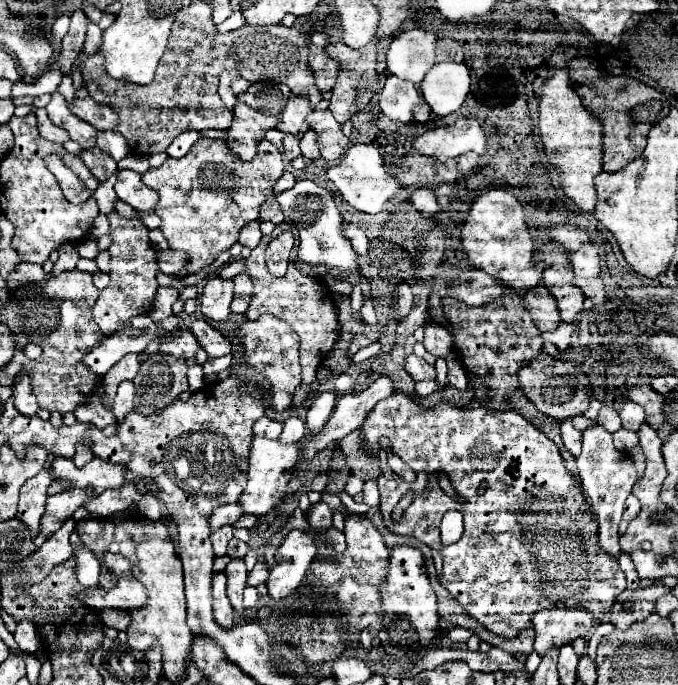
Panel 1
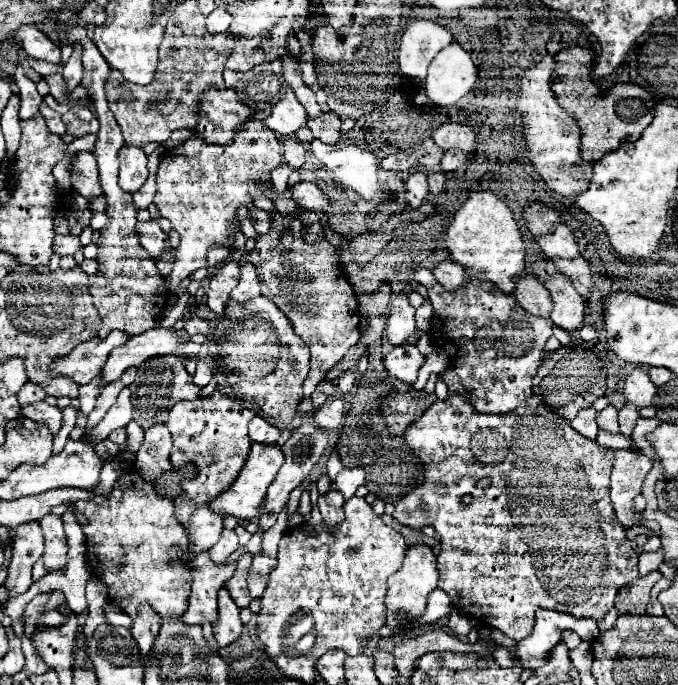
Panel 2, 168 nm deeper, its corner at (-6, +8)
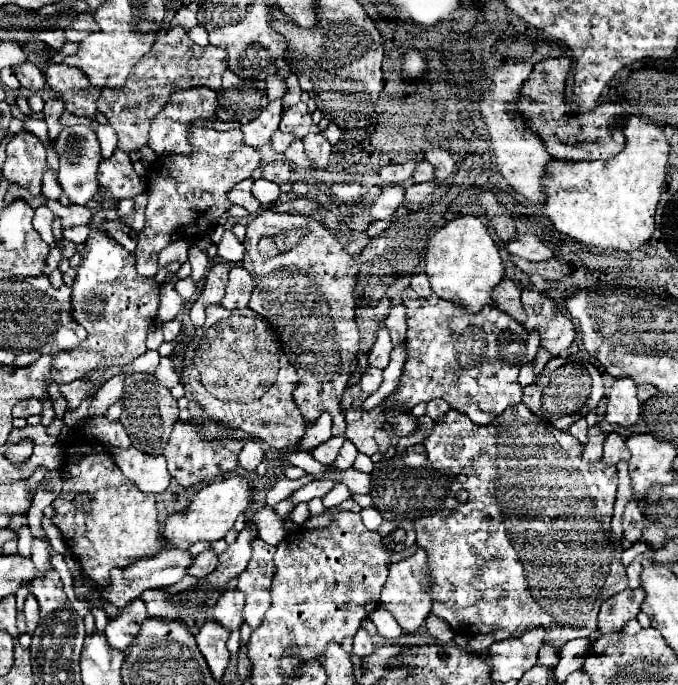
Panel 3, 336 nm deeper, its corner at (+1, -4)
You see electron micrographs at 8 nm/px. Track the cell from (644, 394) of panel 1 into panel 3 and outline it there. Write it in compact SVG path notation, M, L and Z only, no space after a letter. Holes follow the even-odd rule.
M629 378L615 380L609 392L609 404L605 418L611 424L619 426L633 426L639 418L639 398L637 398L637 384Z

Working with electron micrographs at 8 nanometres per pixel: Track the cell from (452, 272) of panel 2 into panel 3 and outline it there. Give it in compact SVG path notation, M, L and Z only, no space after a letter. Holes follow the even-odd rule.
M413 274L411 276L411 288L421 296L421 298L427 298L433 294L431 290L431 284L429 284L429 278L425 274Z

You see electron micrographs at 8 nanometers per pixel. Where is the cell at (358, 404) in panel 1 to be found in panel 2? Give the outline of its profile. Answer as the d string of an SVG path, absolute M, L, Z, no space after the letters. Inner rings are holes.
M304 424L304 426L300 426L300 428L296 428L296 430L292 432L292 436L288 438L288 442L282 446L284 464L282 464L282 468L280 468L276 480L274 480L274 482L270 484L270 488L268 488L268 496L266 496L266 500L264 500L264 512L262 512L260 518L258 518L258 528L260 528L260 530L268 530L268 528L274 526L274 522L276 522L280 510L282 510L282 508L286 506L286 502L288 502L290 490L296 488L296 486L300 486L302 480L308 478L310 470L316 466L316 462L320 460L322 452L326 450L326 444L328 444L326 434L322 432L322 428L318 428L318 426L314 426L314 424Z

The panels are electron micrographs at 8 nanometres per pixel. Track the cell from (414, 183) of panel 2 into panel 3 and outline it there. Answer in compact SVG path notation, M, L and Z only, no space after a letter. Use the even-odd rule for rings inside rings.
M385 186L377 202L371 206L371 216L375 220L387 220L397 212L397 208L405 202L405 188L403 186Z

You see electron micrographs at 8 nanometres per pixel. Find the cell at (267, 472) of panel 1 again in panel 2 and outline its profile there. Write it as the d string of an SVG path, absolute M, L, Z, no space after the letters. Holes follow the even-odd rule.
M252 444L250 454L246 458L246 464L242 466L240 474L236 476L236 482L232 482L230 488L226 488L216 500L212 500L210 508L214 512L220 512L222 516L236 516L236 518L244 518L244 520L254 520L256 516L260 516L266 490L272 484L272 480L276 478L282 462L284 462L284 454L282 454L280 446L276 446L276 444L274 446Z

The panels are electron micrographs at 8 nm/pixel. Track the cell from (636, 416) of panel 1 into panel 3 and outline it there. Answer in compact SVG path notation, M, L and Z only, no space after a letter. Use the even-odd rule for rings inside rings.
M611 432L607 436L607 442L605 442L603 460L607 464L617 464L619 460L627 460L627 458L629 458L629 450L625 448L625 438L617 432Z

